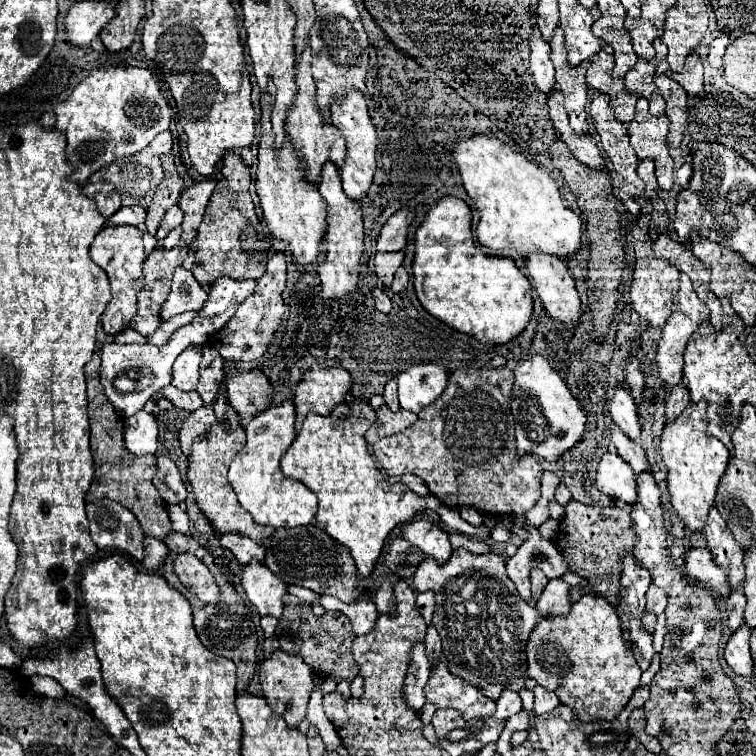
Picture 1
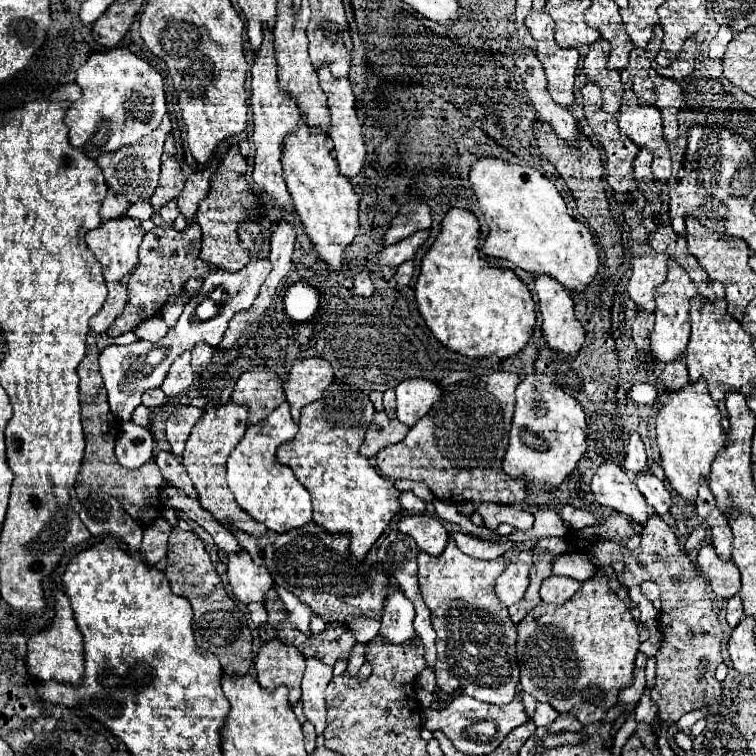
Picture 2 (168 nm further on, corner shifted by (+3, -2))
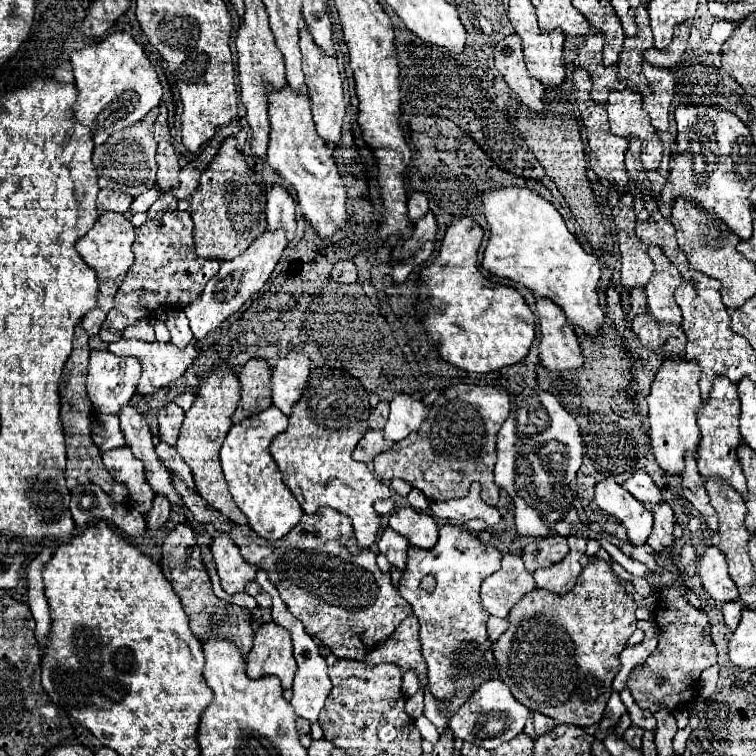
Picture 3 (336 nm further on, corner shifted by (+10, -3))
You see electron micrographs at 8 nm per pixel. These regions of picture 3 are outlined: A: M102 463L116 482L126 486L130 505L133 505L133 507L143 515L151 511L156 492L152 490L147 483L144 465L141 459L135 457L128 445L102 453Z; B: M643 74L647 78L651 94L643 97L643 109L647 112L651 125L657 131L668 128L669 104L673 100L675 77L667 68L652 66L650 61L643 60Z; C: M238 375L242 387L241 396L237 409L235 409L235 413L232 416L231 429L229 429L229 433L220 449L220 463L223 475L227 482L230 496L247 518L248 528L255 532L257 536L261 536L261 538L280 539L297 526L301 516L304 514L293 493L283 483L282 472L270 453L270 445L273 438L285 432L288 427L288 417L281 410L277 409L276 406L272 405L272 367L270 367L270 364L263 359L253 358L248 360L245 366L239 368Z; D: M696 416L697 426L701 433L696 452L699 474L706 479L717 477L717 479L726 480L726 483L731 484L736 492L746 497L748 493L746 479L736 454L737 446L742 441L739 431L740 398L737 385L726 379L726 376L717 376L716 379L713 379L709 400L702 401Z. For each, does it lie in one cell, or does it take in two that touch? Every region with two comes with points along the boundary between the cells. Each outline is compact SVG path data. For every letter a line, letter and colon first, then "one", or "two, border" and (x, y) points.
A: one
B: one
C: two, border (271, 405), (251, 415), (232, 424)
D: one

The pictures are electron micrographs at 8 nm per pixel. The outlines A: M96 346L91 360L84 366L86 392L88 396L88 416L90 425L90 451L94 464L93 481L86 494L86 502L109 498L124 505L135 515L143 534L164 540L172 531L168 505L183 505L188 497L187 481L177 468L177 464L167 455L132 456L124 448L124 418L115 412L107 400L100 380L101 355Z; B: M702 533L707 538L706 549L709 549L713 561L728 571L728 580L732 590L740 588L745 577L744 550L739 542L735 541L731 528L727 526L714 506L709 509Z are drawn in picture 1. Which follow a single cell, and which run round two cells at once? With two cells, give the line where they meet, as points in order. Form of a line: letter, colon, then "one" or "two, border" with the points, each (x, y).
A: two, border (156, 456), (153, 486), (167, 505)
B: one

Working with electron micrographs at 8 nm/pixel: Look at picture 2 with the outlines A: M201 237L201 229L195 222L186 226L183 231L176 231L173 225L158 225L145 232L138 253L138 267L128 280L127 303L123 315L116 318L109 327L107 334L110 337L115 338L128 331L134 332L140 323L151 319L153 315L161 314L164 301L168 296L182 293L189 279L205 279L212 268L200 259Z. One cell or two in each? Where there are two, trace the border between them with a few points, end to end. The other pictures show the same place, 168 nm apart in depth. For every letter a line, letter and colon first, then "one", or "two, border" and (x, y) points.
A: one

